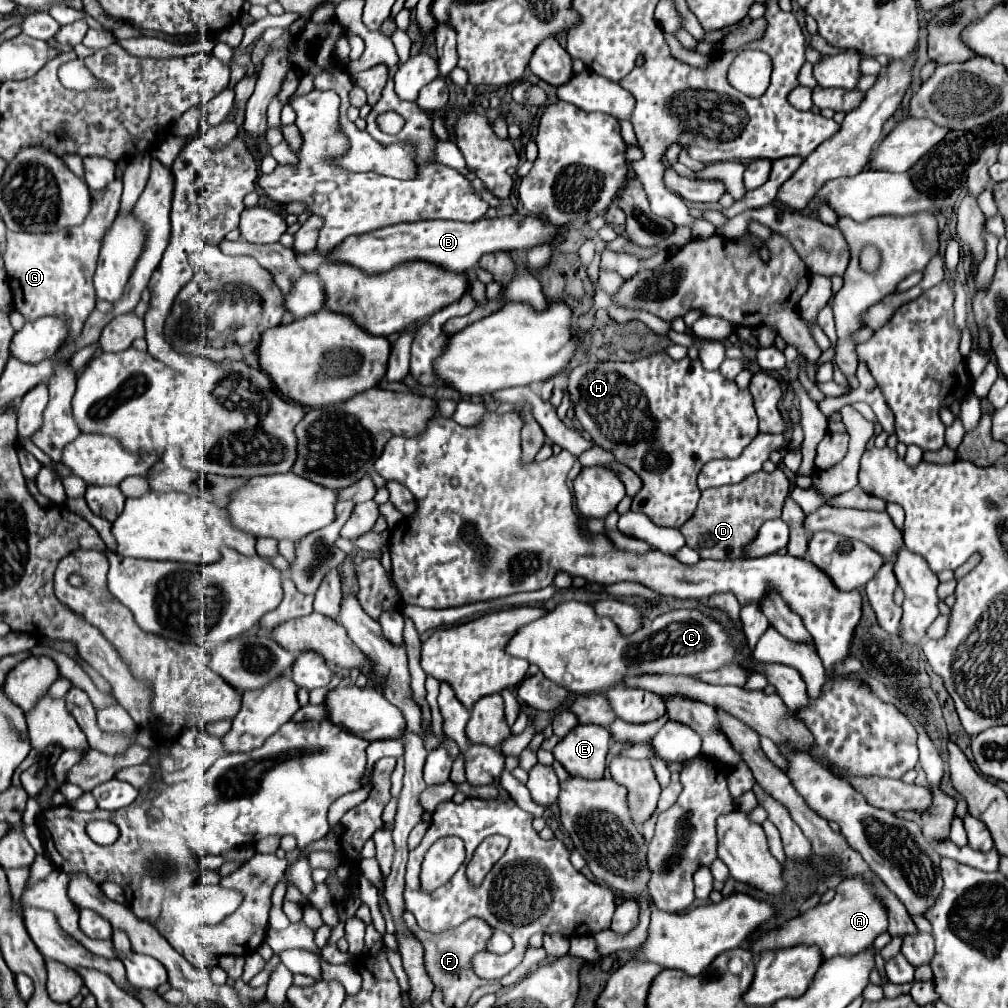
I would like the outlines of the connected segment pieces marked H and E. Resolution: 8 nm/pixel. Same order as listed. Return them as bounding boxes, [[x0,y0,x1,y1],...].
[[567,352,759,528],[553,724,611,778]]

